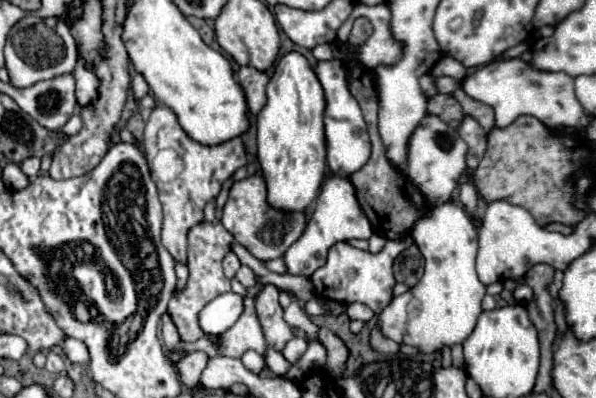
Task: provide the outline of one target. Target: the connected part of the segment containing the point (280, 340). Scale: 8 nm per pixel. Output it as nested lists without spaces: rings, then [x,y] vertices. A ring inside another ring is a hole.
[[[266,286],[256,296],[256,312],[260,318],[260,324],[264,328],[264,338],[274,350],[282,350],[288,340],[294,338],[292,328],[284,322],[284,310],[278,304],[278,288]]]

